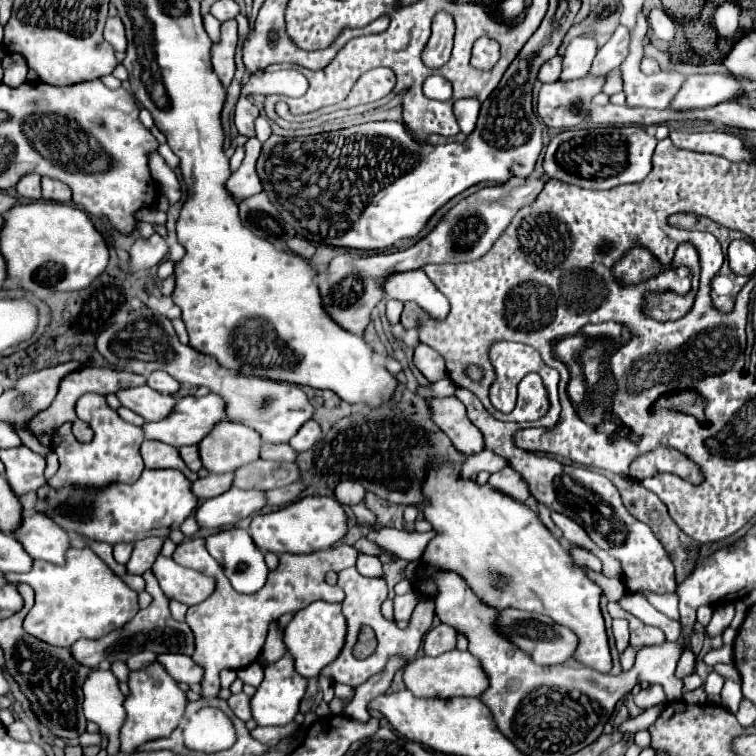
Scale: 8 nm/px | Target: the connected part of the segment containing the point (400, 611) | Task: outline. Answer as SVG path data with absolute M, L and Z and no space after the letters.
M415 590L403 594L403 596L395 596L393 598L393 610L395 610L395 620L397 622L409 622L411 620L411 614L413 614L413 608L417 606L419 602L419 594Z

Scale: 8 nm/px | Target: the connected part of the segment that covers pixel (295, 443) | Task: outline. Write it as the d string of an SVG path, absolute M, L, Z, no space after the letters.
M309 420L309 422L305 422L303 426L301 426L301 430L289 440L289 446L293 446L293 450L309 450L315 442L317 442L317 438L321 436L321 428L319 428L319 424L315 422L315 420Z

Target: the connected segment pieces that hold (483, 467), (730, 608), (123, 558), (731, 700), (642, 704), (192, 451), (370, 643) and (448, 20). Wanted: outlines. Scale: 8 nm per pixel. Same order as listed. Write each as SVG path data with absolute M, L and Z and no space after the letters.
M483 450L479 454L468 457L460 472L460 477L470 479L473 474L487 471L492 474L498 472L508 465L507 461L489 450Z
M725 602L725 604L719 604L713 612L713 618L709 622L709 626L705 628L709 632L709 636L715 636L715 634L721 634L733 620L735 616L735 604L733 602Z
M117 544L113 546L113 556L119 564L127 564L129 562L129 556L131 556L131 544Z
M725 678L725 684L723 684L723 690L721 690L721 704L729 710L729 712L735 712L739 708L739 700L743 698L741 694L741 684L735 682L735 680L729 680Z
M653 684L653 686L649 686L649 688L643 688L643 690L635 696L635 704L637 704L641 710L651 708L651 706L655 706L655 704L661 704L663 700L665 700L665 692L663 692L663 688L657 686L657 684Z
M183 446L183 448L179 448L179 454L181 454L183 462L189 466L189 470L197 472L201 468L201 460L199 460L197 446Z
M361 628L359 632L359 638L357 638L357 646L353 646L353 654L357 658L367 658L369 652L373 652L377 646L377 640L375 640L375 634L371 628Z
M439 12L433 18L433 30L429 36L429 42L425 44L425 50L421 54L423 64L429 68L439 68L445 64L451 56L451 46L453 46L453 18L447 12Z

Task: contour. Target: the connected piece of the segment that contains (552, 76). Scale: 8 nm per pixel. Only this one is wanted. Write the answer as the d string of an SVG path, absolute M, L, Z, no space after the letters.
M555 56L549 62L545 62L541 66L541 72L537 74L537 80L541 84L549 84L549 82L557 82L559 80L559 72L561 72L561 58Z

